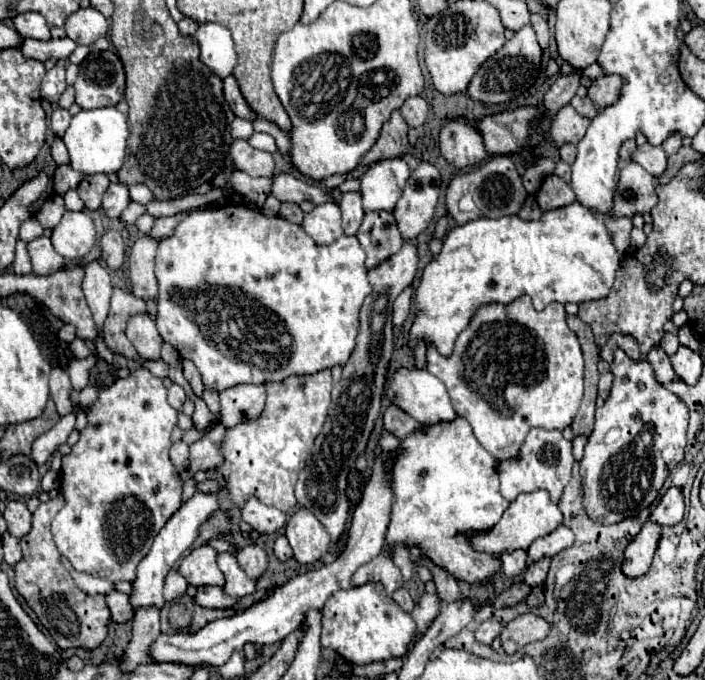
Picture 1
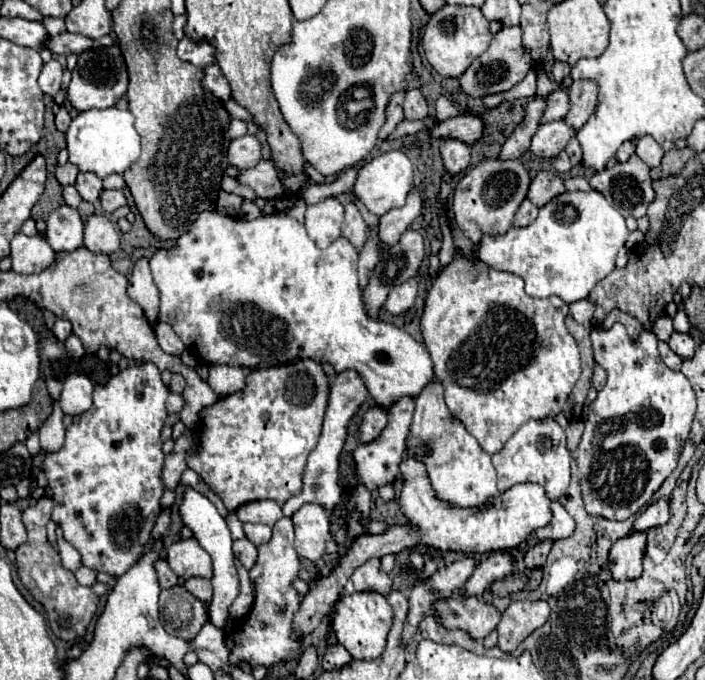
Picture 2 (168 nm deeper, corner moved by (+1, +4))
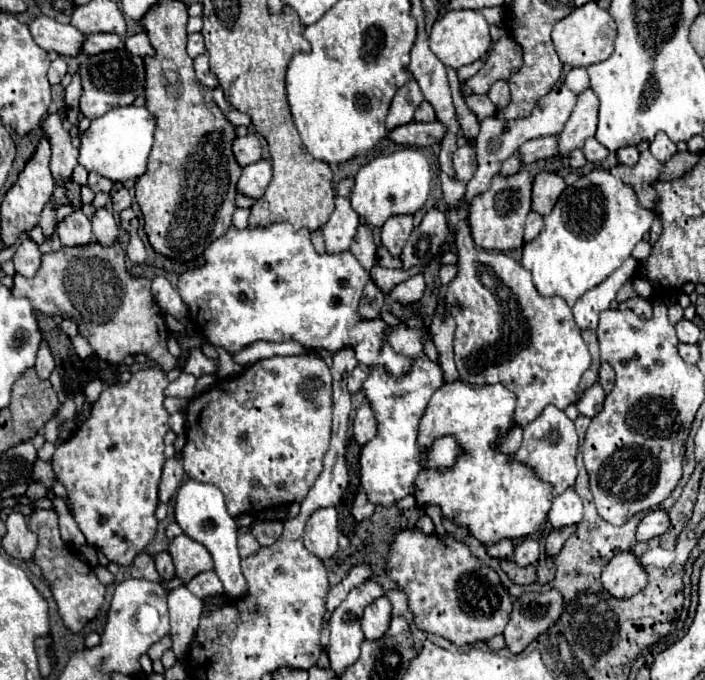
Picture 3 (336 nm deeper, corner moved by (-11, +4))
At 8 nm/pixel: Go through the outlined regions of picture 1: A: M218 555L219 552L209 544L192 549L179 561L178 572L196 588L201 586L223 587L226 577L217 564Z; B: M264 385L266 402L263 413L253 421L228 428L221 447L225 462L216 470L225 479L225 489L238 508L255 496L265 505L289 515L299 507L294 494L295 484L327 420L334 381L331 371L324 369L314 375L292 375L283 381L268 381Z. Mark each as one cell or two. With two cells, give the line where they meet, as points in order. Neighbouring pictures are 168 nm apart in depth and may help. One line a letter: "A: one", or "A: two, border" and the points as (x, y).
A: one
B: one

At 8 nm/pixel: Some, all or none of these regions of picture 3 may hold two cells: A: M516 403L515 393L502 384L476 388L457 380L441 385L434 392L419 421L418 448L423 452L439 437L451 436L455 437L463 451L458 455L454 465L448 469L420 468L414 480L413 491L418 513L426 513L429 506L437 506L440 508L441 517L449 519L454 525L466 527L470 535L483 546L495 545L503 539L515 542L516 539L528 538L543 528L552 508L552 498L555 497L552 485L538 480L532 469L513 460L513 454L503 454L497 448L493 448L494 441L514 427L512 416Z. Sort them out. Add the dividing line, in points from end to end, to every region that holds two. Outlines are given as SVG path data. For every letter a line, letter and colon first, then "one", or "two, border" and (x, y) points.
A: one

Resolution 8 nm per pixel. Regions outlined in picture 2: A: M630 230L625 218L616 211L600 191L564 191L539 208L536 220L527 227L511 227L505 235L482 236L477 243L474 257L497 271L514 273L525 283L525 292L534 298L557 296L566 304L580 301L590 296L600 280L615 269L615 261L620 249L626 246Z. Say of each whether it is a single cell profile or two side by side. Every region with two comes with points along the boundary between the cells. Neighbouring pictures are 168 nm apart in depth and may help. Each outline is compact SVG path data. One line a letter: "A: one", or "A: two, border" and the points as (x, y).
A: one

